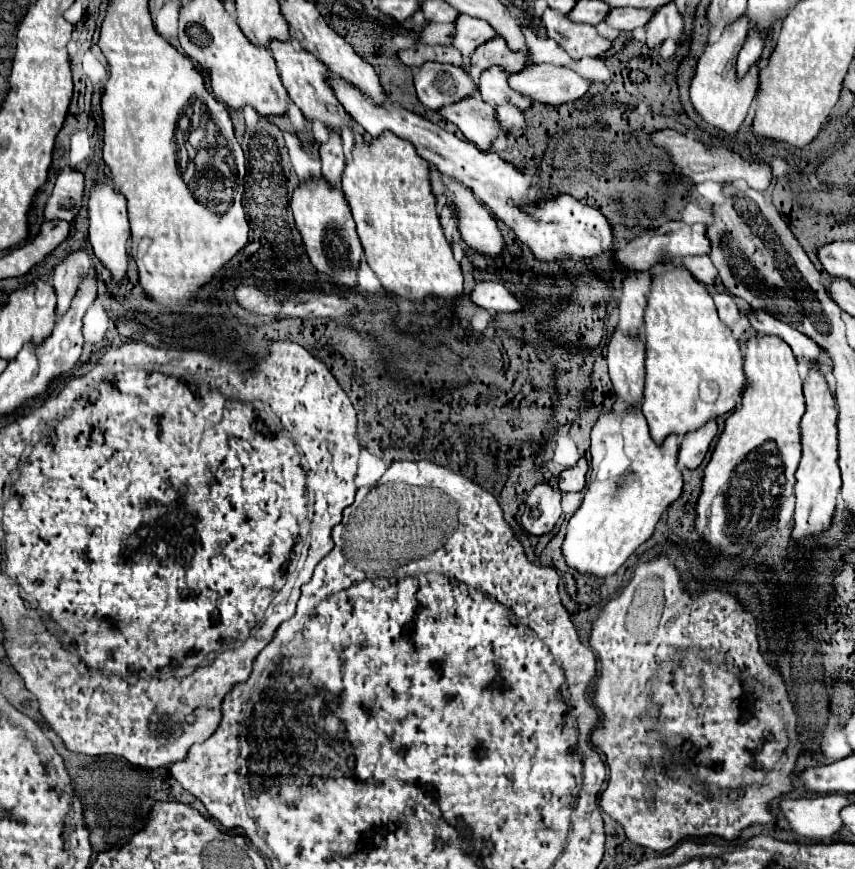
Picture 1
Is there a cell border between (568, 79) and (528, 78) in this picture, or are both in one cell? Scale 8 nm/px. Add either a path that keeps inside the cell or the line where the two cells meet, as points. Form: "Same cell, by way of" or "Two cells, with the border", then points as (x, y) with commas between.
Same cell, by way of (548, 74)

